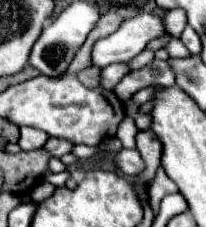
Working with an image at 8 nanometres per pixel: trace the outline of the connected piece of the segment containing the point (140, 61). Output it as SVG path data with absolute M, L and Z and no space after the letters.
M143 50L141 54L137 54L137 56L129 62L129 64L131 64L131 72L135 72L135 70L147 66L151 60L153 60L153 52L151 52L151 50Z

